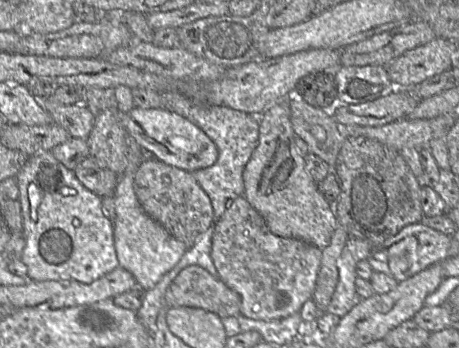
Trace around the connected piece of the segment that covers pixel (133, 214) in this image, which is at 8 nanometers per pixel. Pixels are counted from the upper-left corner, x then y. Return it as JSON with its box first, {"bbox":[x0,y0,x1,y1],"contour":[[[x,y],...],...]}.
{"bbox":[112,172,188,291],"contour":[[[124,172],[120,176],[112,196],[115,204],[114,246],[119,266],[134,276],[140,290],[146,291],[178,263],[188,248],[144,211],[134,191],[134,173]]]}

